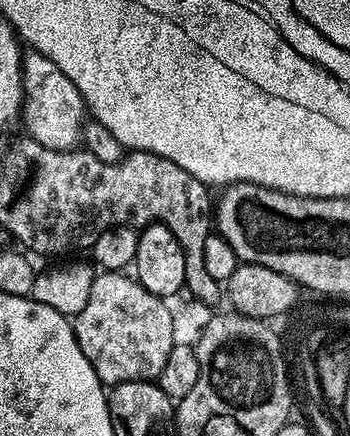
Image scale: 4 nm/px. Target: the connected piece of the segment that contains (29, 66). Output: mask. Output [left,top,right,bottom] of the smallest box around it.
[21,51,85,149]

